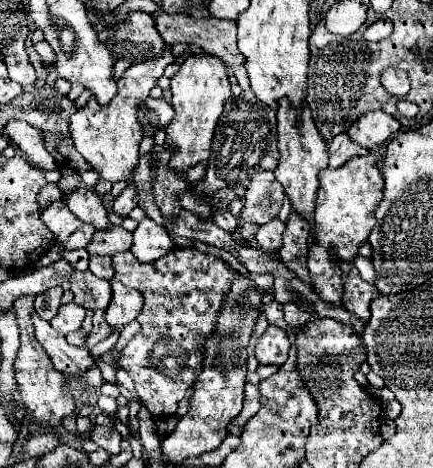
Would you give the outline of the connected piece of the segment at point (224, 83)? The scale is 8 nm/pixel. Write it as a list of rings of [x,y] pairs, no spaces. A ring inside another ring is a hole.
[[[208,52],[190,54],[180,66],[178,74],[172,78],[170,90],[174,118],[172,124],[168,124],[166,128],[166,144],[178,146],[178,152],[170,158],[170,168],[186,172],[196,162],[208,162],[214,128],[218,124],[220,114],[224,112],[226,100],[232,98],[226,66],[218,56],[210,56]]]

